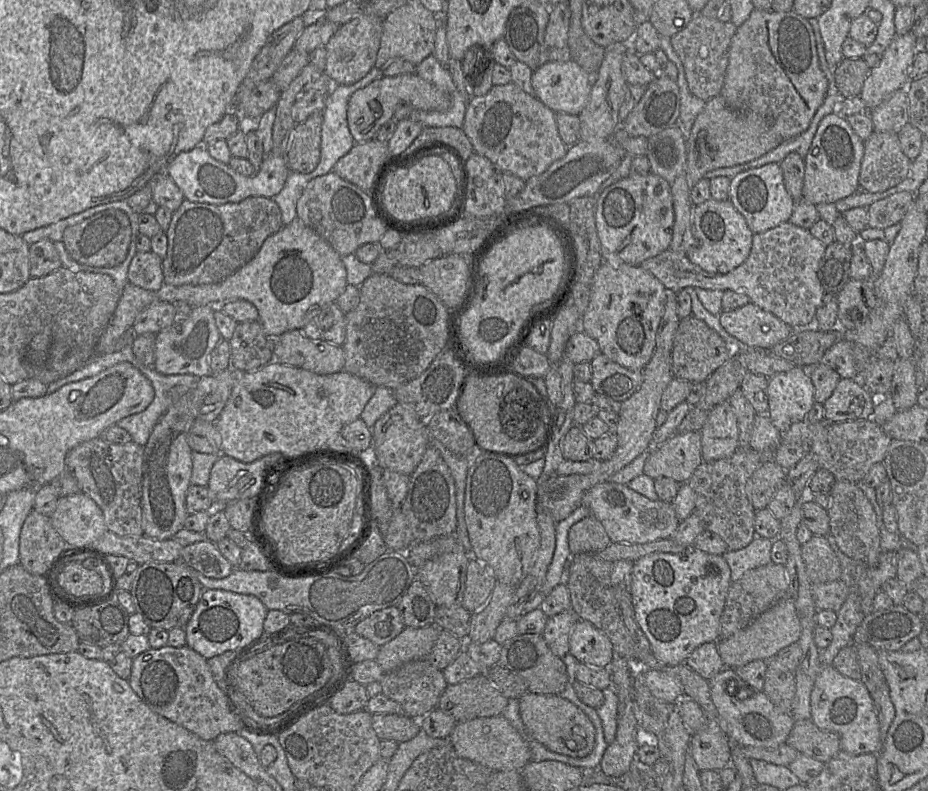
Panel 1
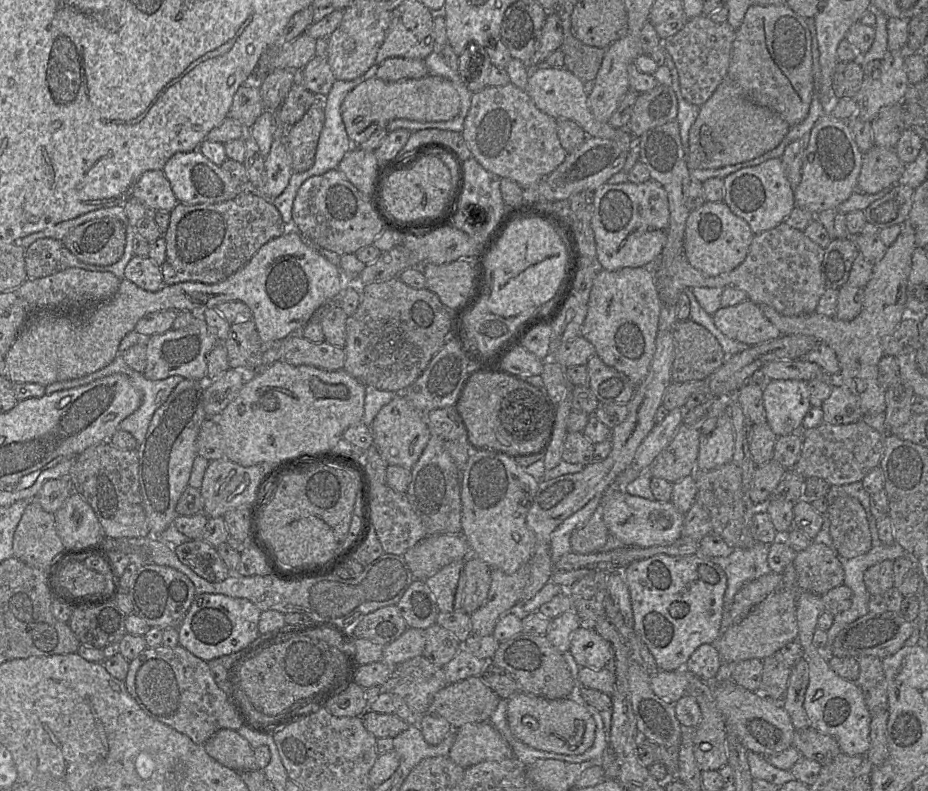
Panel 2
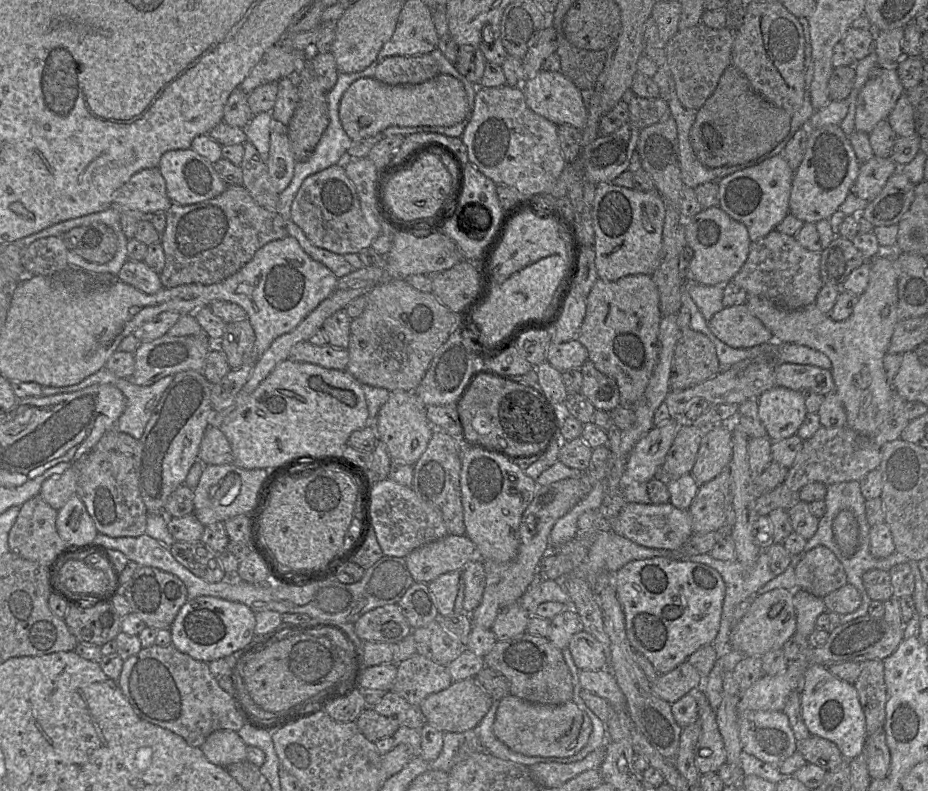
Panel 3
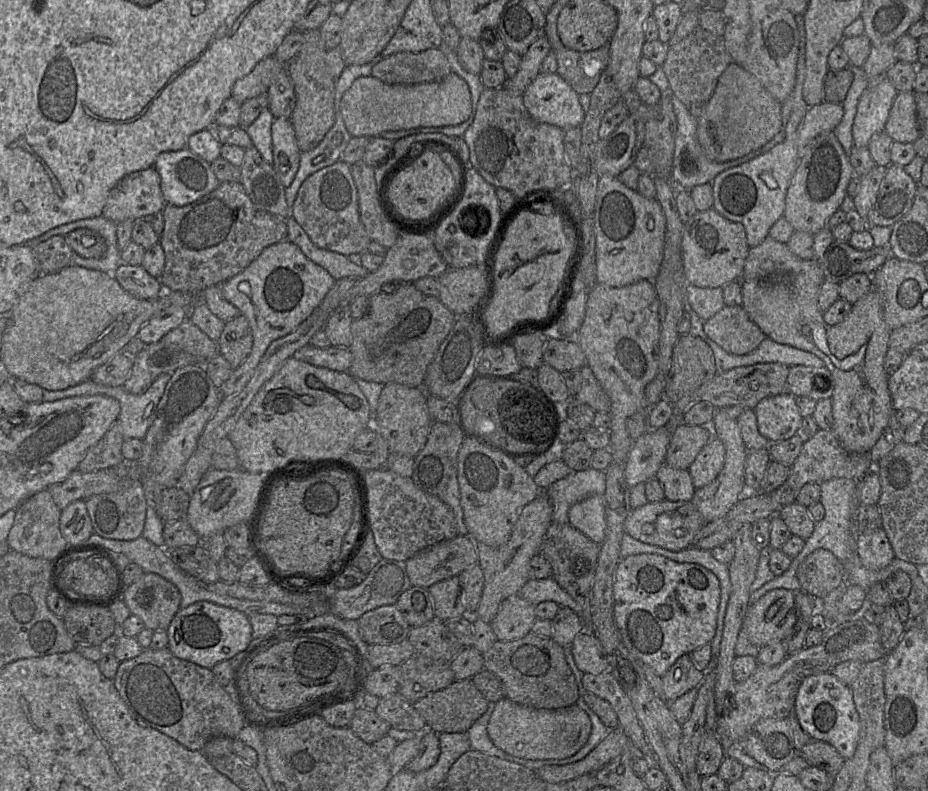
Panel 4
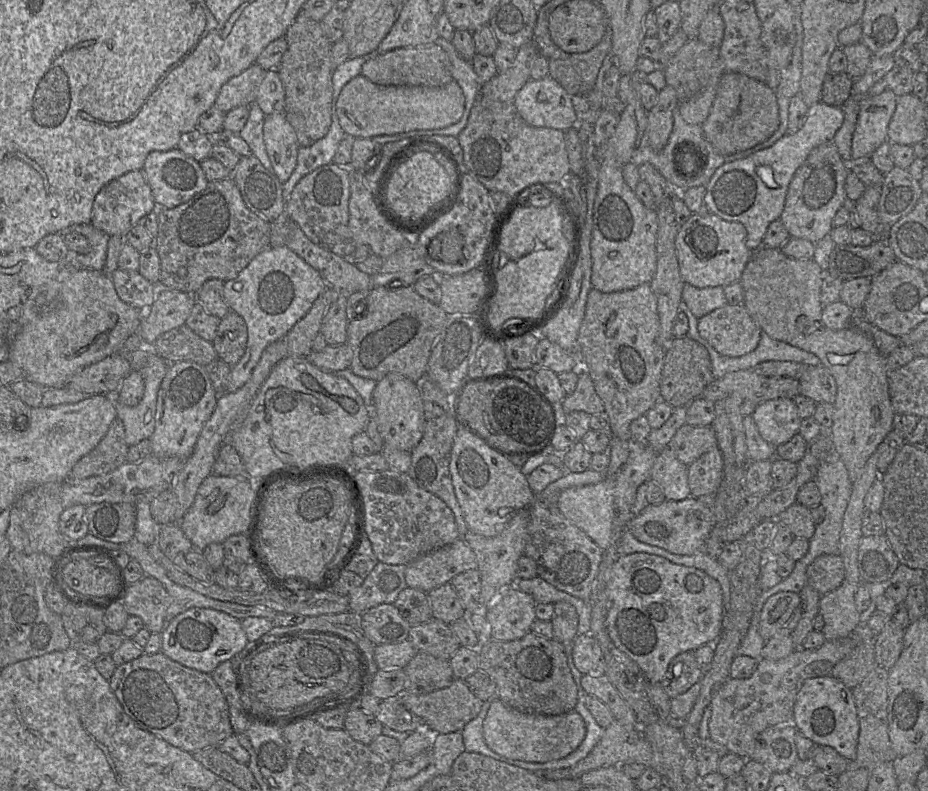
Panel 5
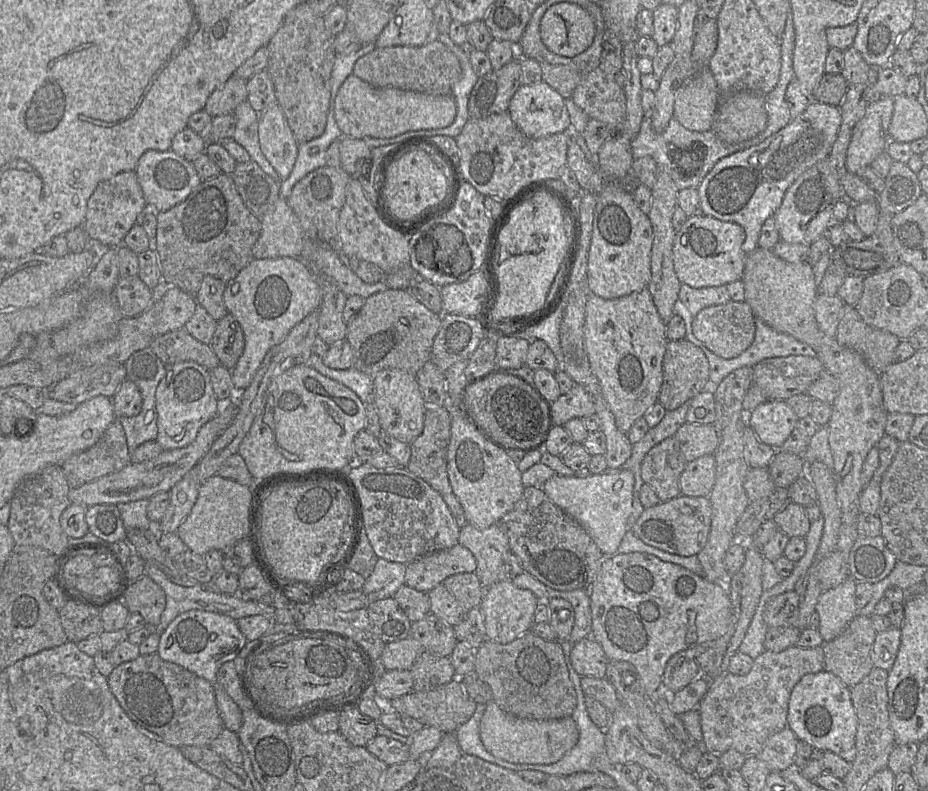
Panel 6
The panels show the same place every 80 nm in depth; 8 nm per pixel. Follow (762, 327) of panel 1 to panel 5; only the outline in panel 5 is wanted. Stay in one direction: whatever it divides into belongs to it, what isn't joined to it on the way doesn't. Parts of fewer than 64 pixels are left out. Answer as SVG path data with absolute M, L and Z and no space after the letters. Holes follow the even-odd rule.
M725 303L699 316L697 331L727 356L747 353L760 339L760 326L744 303Z

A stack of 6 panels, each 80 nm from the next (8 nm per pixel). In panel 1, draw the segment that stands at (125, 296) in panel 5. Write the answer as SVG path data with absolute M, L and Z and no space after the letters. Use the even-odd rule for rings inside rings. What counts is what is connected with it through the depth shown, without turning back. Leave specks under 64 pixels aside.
M152 251L137 252L128 268L131 284L156 292L165 288L162 259Z

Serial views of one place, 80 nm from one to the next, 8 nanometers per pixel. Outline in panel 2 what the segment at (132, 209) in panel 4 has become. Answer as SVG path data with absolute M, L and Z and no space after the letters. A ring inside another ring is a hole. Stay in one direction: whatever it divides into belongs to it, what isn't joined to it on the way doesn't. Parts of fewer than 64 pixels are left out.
M162 170L144 172L133 185L131 198L156 212L170 212L178 203Z

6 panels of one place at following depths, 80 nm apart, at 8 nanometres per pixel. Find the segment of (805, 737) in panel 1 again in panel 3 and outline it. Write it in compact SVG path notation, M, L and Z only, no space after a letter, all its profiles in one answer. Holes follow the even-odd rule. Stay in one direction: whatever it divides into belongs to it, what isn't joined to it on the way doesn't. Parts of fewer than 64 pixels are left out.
M816 735L796 741L796 748L807 763L817 765L825 771L834 769L845 759L835 743Z

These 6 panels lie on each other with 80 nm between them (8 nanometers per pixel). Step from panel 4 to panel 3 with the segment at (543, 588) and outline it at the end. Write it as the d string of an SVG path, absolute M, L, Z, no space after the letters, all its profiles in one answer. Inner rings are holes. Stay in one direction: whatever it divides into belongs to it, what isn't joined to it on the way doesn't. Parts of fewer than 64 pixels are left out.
M536 579L524 592L519 602L526 611L534 615L540 604L552 601L571 607L570 597L559 581Z

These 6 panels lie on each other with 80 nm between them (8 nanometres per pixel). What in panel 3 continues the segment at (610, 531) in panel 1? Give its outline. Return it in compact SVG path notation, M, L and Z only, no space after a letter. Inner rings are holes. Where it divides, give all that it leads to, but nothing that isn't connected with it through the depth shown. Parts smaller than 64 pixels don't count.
M626 502L620 512L611 520L610 529L636 544L668 550L680 549L693 533L689 510L676 508L671 503Z

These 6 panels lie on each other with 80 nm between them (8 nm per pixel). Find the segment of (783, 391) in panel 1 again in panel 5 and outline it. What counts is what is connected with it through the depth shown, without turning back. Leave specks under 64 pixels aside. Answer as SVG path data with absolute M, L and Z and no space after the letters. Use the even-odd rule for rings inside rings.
M793 397L764 399L751 408L751 420L757 432L773 445L797 431L800 418Z

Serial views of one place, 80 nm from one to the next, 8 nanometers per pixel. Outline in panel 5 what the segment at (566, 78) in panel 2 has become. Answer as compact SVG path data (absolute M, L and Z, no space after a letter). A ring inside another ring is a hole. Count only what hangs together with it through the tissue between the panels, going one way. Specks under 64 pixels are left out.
M550 75L528 81L515 106L523 121L534 129L569 131L575 128L575 101Z

